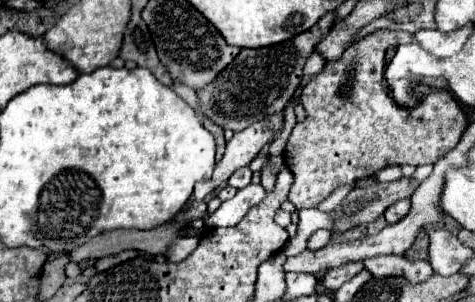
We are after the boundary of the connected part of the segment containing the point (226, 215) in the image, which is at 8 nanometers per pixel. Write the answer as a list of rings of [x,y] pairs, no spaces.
[[[250,184],[242,190],[238,190],[234,198],[222,202],[222,206],[216,212],[208,214],[208,218],[204,220],[206,228],[238,224],[252,206],[256,206],[260,200],[264,200],[264,196],[266,196],[266,190],[260,184]]]

